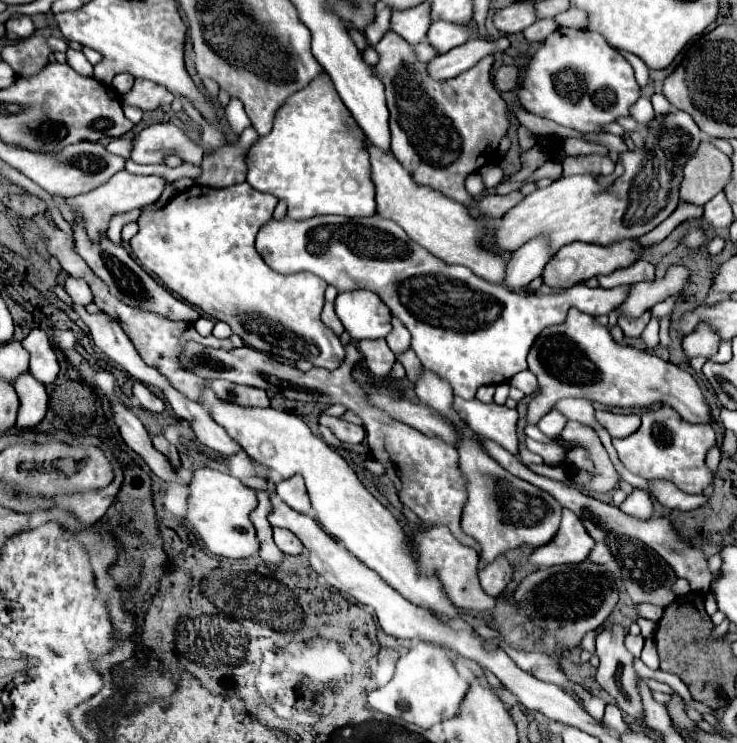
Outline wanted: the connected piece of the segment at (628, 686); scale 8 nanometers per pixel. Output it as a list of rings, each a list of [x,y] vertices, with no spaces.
[[[611,623],[609,627],[605,627],[603,631],[597,633],[597,655],[599,655],[599,669],[597,669],[597,683],[617,701],[617,707],[621,707],[623,713],[641,719],[641,699],[637,699],[637,687],[633,687],[633,679],[637,677],[631,661],[633,655],[625,649],[623,639],[625,639],[627,631],[621,623]]]

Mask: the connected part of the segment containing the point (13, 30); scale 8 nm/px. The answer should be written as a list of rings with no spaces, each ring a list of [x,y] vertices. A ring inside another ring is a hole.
[[[19,15],[19,17],[9,19],[9,21],[5,23],[5,27],[7,27],[7,33],[13,35],[13,37],[17,37],[17,39],[27,39],[27,37],[31,37],[33,31],[35,31],[35,25],[29,21],[27,15]]]

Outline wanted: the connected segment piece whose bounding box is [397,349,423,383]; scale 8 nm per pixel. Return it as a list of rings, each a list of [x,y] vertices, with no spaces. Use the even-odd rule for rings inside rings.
[[[409,349],[409,351],[405,351],[403,355],[399,355],[397,359],[403,363],[403,367],[405,367],[405,371],[407,371],[407,379],[409,379],[411,383],[417,383],[417,377],[419,377],[419,373],[421,373],[423,367],[421,367],[415,351]]]

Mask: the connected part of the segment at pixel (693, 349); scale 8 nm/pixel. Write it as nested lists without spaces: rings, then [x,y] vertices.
[[[699,325],[695,335],[687,335],[683,339],[683,353],[685,353],[685,359],[691,361],[695,357],[705,357],[705,359],[711,359],[717,351],[717,345],[719,345],[719,337],[705,325]]]

